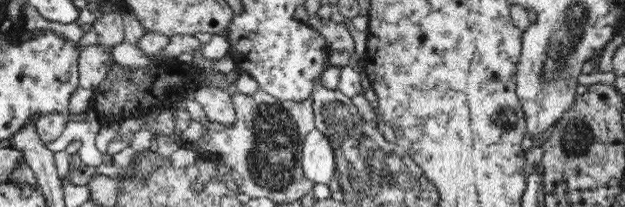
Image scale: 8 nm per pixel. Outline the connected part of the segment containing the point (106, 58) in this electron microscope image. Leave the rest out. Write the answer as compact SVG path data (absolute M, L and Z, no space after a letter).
M103 45L83 47L78 55L78 83L84 89L91 89L106 79L106 65L115 63L110 48Z

